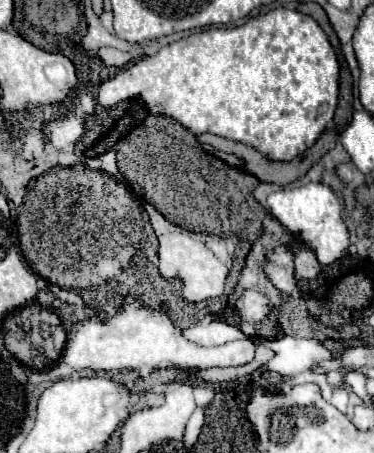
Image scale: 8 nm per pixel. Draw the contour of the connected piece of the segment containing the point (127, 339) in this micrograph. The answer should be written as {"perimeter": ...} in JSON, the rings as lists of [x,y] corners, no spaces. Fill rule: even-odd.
{"perimeter":[[[125,297],[123,311],[119,311],[111,321],[83,321],[77,323],[65,341],[65,349],[59,357],[61,363],[73,369],[95,369],[95,371],[130,371],[137,370],[141,376],[163,369],[209,369],[225,365],[245,365],[253,359],[255,343],[251,339],[231,341],[221,347],[201,349],[189,343],[179,329],[169,321],[165,311],[147,311],[139,305],[135,297]]]}

